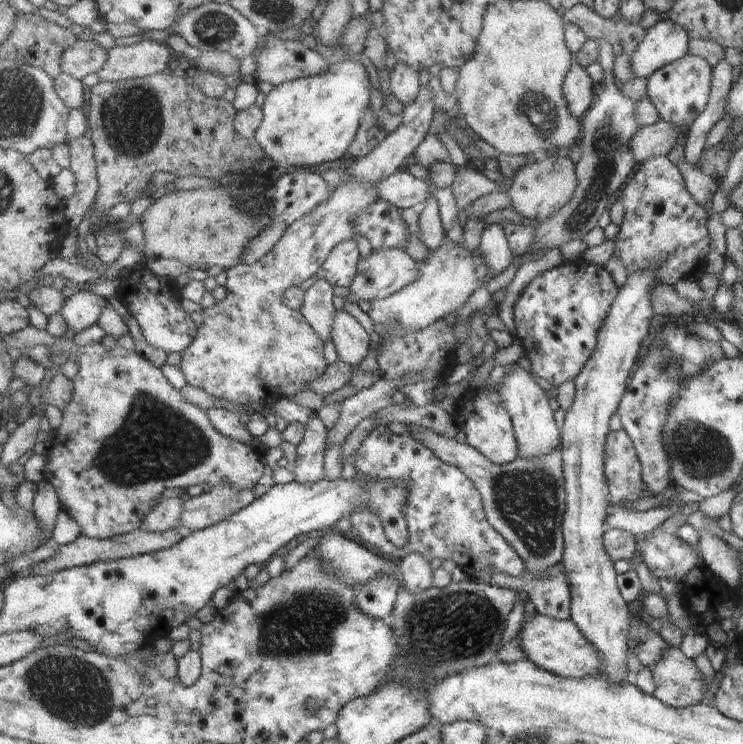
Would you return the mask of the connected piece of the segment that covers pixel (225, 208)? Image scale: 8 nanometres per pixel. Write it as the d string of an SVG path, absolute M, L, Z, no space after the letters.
M223 187L174 190L153 200L140 218L145 232L148 258L175 258L189 268L203 267L211 272L241 265L247 244L271 223L271 215L249 216L239 208L229 190Z

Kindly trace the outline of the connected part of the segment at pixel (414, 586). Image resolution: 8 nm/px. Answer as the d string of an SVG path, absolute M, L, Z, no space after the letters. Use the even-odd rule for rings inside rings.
M413 552L397 561L401 580L411 592L423 592L434 586L434 570L421 552Z

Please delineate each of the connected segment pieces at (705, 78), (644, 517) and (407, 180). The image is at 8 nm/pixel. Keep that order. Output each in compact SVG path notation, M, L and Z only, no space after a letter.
M685 54L683 58L658 68L653 75L646 78L646 98L655 107L663 122L668 122L681 132L687 133L691 122L707 104L710 74L711 67L703 58Z
M616 508L609 519L607 526L609 529L619 529L628 532L633 537L638 534L649 534L659 527L663 520L667 519L670 511L665 508L649 511L628 511Z
M397 171L391 178L377 182L380 198L402 209L419 209L431 196L430 182L415 178L409 171Z

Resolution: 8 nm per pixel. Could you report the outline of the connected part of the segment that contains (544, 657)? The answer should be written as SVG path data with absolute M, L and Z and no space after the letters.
M539 613L533 614L522 627L520 636L527 659L534 661L541 668L565 678L600 678L602 658L599 656L599 650L583 636L573 619L557 620Z

